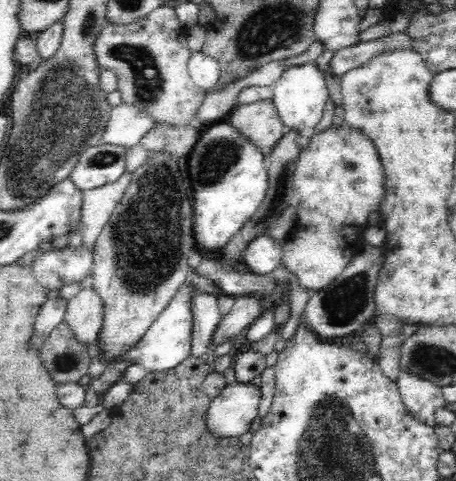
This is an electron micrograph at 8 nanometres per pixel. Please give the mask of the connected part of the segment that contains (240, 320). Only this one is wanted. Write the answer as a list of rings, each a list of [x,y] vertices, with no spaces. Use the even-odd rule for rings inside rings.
[[[254,295],[235,297],[235,303],[231,312],[227,316],[222,316],[223,320],[221,320],[221,324],[219,324],[216,334],[213,336],[212,348],[215,348],[223,340],[237,336],[237,334],[243,332],[245,328],[259,318],[259,315],[264,310],[262,299]]]

